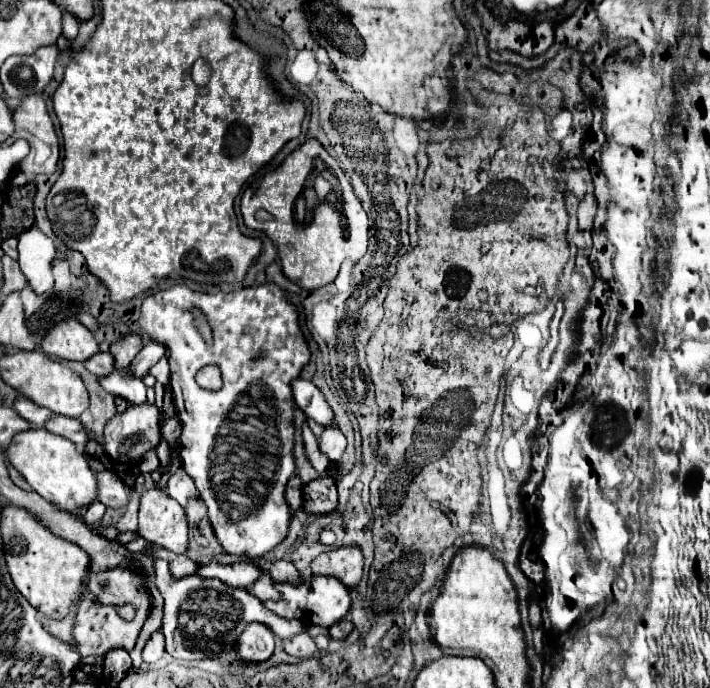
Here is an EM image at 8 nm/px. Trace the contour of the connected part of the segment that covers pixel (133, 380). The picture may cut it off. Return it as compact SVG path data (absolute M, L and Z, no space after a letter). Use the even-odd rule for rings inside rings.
M115 369L111 375L99 377L99 381L103 383L105 391L109 391L113 395L121 395L133 405L147 401L145 399L147 387L143 383L143 377L137 377L129 369Z

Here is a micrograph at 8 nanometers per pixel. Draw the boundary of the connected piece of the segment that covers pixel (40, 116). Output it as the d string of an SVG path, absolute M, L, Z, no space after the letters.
M41 93L27 95L13 111L15 135L11 141L25 139L31 145L31 153L21 163L23 173L45 173L51 175L59 161L59 141L55 135L53 121L47 113L47 105Z

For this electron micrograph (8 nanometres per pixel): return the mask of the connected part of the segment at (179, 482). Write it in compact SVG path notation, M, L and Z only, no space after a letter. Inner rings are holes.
M183 469L175 471L175 473L169 477L167 495L171 495L183 509L187 507L187 501L189 501L191 497L197 497L197 491L195 491L195 487L191 485L191 479L189 479L189 475L187 475Z

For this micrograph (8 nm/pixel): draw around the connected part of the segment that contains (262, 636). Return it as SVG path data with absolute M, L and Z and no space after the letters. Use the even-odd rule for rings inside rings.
M253 623L251 627L247 627L237 641L237 653L243 661L265 661L273 655L273 649L275 633L261 623Z

